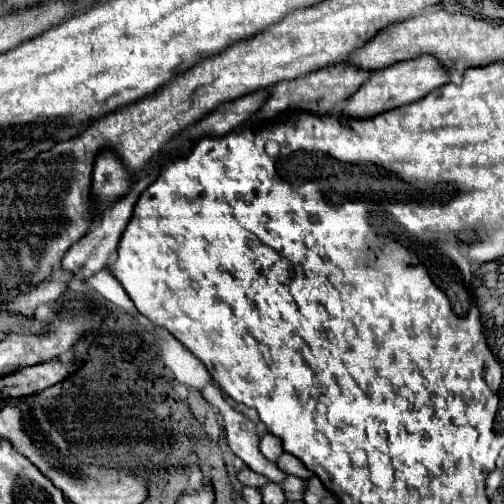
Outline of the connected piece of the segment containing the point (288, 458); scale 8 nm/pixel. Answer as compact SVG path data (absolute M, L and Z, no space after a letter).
M283 452L279 458L277 458L277 468L279 470L283 470L285 474L295 474L295 476L299 476L299 478L303 478L303 480L307 480L309 476L313 476L313 472L311 470L307 470L305 468L305 464L301 464L301 460L297 460L293 454L289 454L289 452Z

